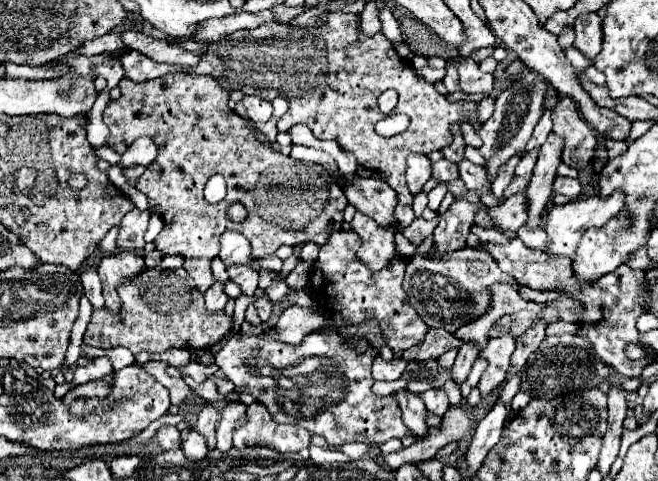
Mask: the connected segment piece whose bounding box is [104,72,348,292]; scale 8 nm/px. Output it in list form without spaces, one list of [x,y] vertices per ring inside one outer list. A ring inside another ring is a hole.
[[[176,72],[156,78],[154,82],[132,82],[128,78],[122,78],[118,88],[122,96],[118,100],[110,100],[104,110],[104,124],[110,130],[106,144],[114,152],[124,154],[126,148],[142,136],[148,136],[156,142],[158,156],[152,164],[148,164],[142,178],[138,178],[136,190],[148,196],[152,214],[158,214],[164,222],[162,232],[154,240],[156,250],[160,254],[180,254],[184,258],[182,268],[190,274],[190,278],[194,278],[196,288],[200,292],[206,292],[215,282],[211,262],[220,252],[220,234],[224,234],[226,230],[236,230],[248,238],[252,246],[250,252],[252,258],[274,254],[276,248],[282,244],[292,247],[304,242],[322,244],[326,242],[326,234],[330,234],[332,230],[340,230],[348,200],[334,182],[334,178],[318,164],[298,162],[290,156],[272,152],[272,148],[264,146],[256,138],[256,128],[248,128],[246,126],[248,122],[228,108],[230,92],[222,90],[218,82],[214,82],[214,78]],[[214,174],[222,174],[226,178],[228,194],[222,202],[208,204],[202,192],[206,180]],[[232,202],[240,202],[246,206],[248,214],[244,222],[230,220],[228,206]]]

